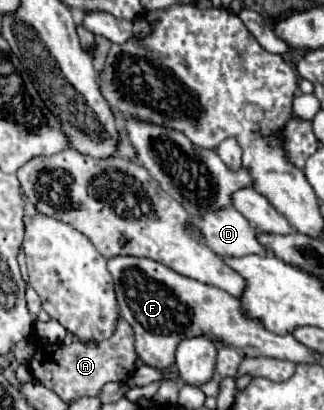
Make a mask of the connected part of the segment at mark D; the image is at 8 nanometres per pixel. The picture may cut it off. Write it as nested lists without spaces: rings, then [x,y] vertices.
[[[227,207],[223,211],[211,211],[201,217],[193,217],[193,225],[203,231],[207,245],[221,257],[245,257],[251,253],[267,255],[267,249],[257,239],[257,229],[233,207]]]

